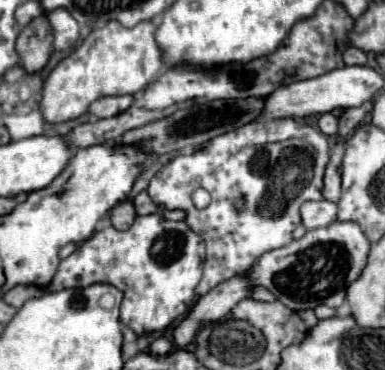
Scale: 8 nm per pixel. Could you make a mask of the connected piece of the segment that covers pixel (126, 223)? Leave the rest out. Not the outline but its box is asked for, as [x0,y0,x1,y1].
[111,200,135,230]

